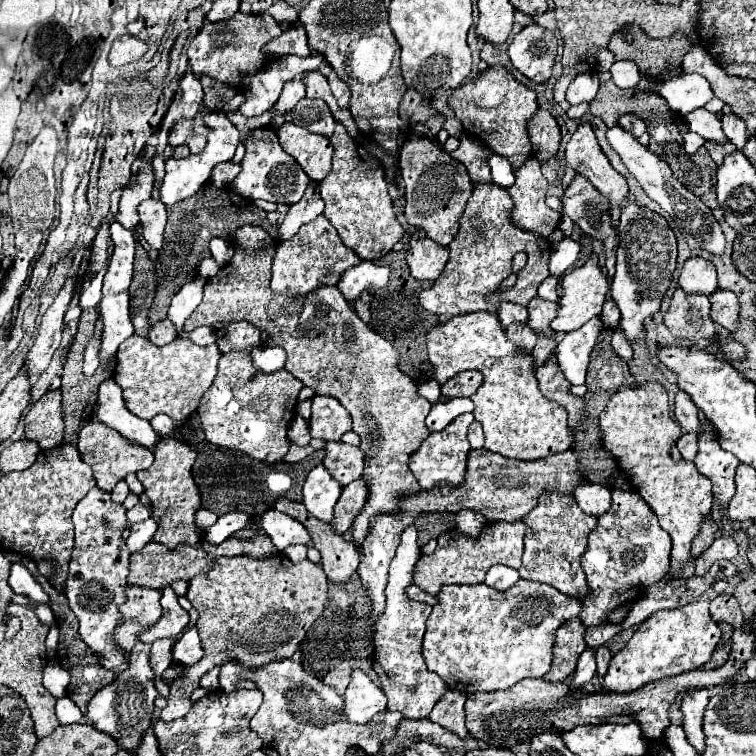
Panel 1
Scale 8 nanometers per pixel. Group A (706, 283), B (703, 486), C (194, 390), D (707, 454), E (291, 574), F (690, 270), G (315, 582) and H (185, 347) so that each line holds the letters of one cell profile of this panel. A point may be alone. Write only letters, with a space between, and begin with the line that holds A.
A F
B
C H
D
E G

